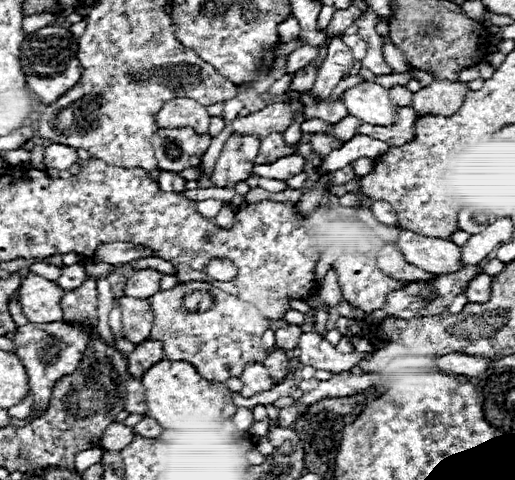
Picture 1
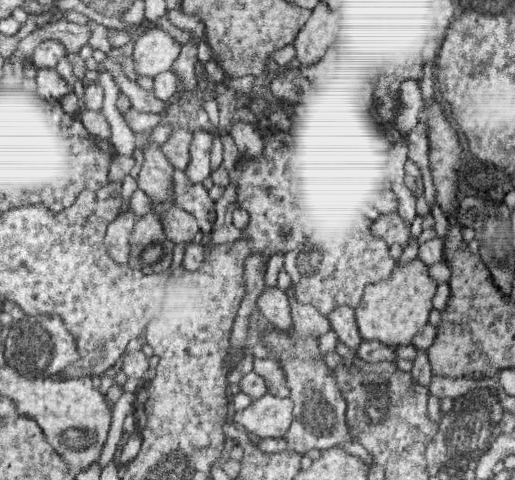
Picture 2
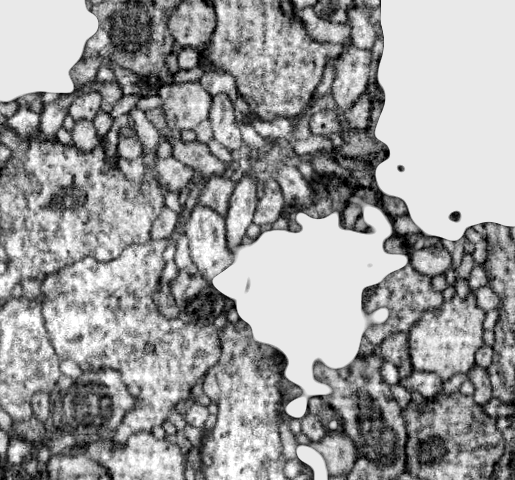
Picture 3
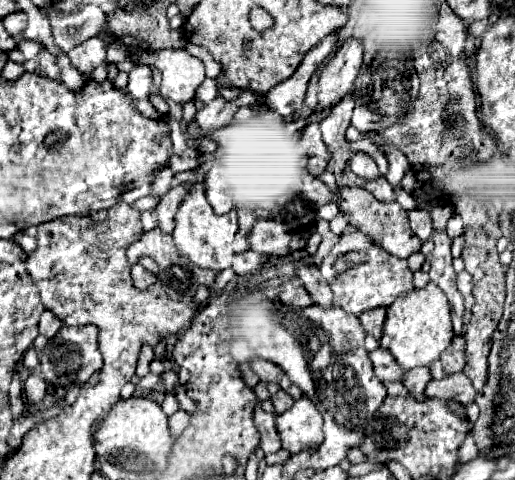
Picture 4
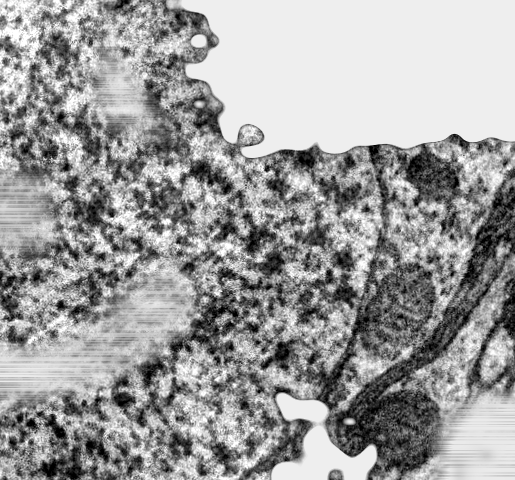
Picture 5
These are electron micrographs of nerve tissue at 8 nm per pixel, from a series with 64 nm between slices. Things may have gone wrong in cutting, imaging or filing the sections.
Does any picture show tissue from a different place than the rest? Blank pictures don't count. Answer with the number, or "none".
5

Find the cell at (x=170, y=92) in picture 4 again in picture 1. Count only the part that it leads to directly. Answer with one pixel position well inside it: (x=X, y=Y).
(x=370, y=102)

